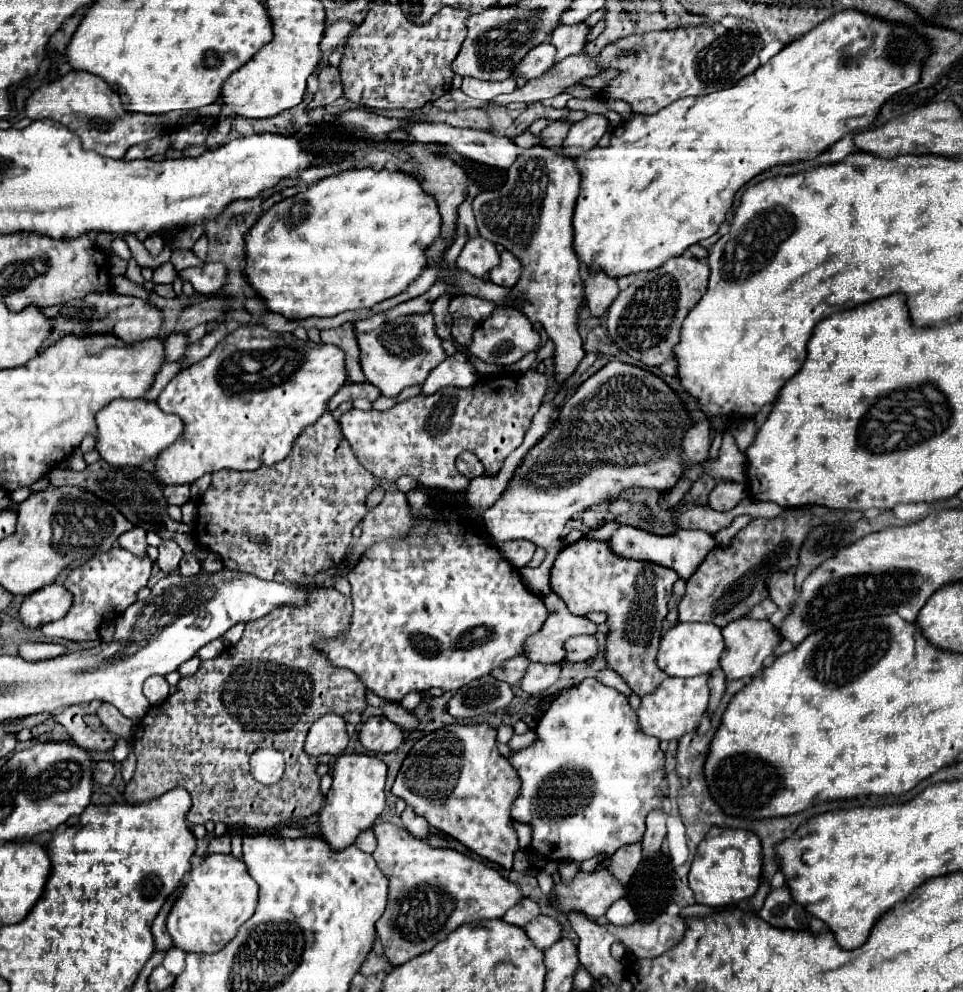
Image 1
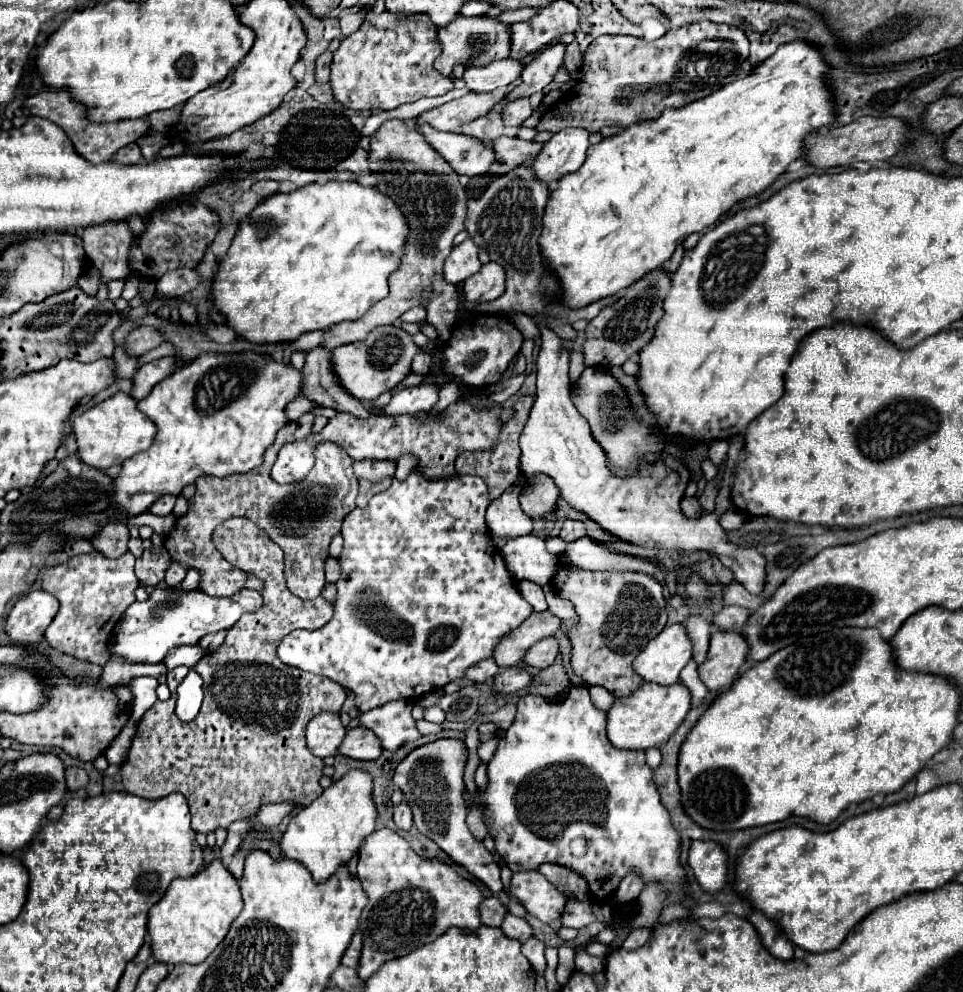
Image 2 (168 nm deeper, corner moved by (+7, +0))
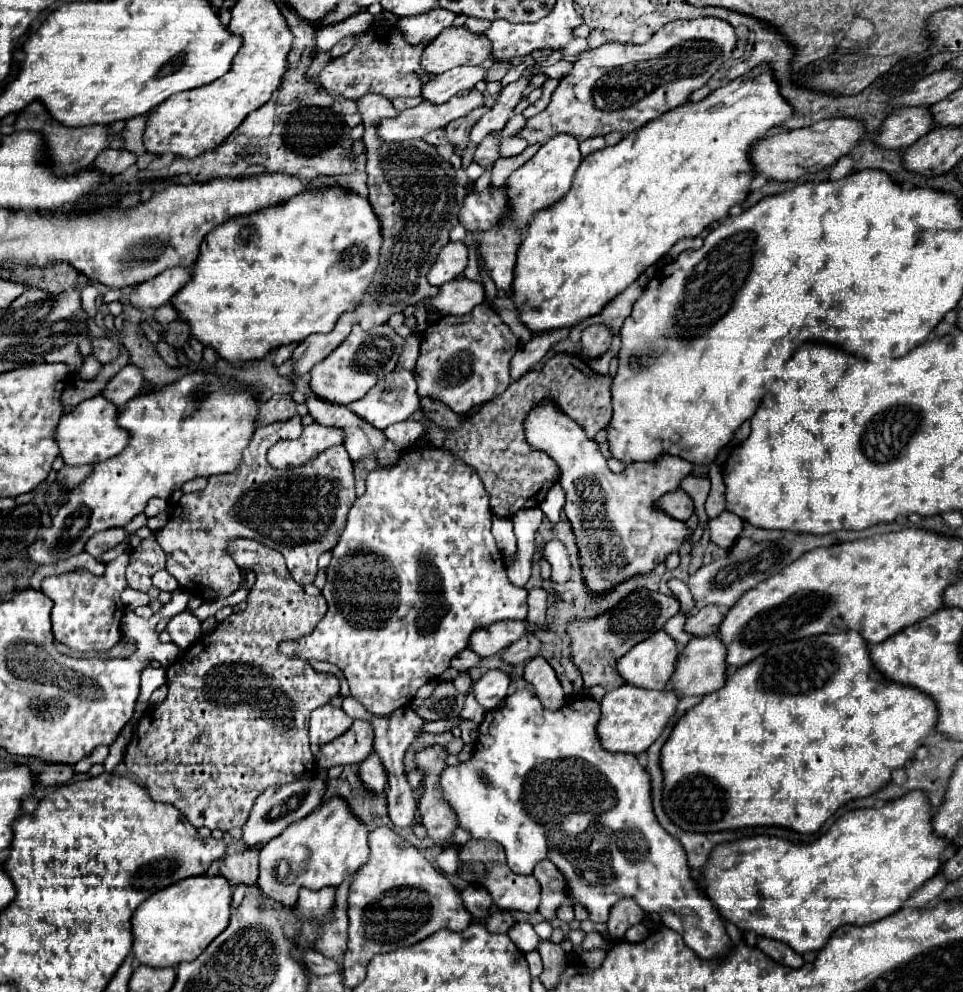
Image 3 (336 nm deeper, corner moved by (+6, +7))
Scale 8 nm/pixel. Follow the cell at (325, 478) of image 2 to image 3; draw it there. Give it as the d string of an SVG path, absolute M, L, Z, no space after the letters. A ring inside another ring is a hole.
M293 416L283 422L273 422L261 426L249 448L245 448L243 462L235 472L217 474L207 478L207 486L203 492L183 494L173 516L155 536L159 546L167 554L167 570L179 582L179 586L191 596L199 596L203 600L215 600L221 596L229 596L239 586L239 566L233 562L229 554L225 554L225 532L255 532L255 538L267 544L273 550L283 552L287 568L293 580L301 586L313 584L317 574L317 560L323 552L331 550L337 538L345 530L347 514L355 502L355 478L353 478L353 462L349 454L345 454L345 446L331 446L315 460L299 466L295 470L273 470L267 462L267 450L281 438L297 438L303 430L301 416Z

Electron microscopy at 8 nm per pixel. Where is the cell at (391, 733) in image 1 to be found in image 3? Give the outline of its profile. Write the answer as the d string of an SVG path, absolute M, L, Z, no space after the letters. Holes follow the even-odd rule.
M355 720L353 726L337 740L321 746L321 754L317 756L319 768L359 764L373 754L373 728L365 720Z

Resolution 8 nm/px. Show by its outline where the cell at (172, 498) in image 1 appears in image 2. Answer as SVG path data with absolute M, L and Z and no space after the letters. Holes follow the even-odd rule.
M162 495L156 503L152 503L150 513L154 513L154 515L170 515L172 513L172 507L174 507L174 501L176 501L176 497Z

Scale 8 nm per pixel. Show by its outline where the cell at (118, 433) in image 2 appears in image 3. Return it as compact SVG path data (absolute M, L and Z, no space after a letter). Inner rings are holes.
M101 394L83 400L81 404L75 406L73 412L67 412L57 426L57 442L65 464L67 466L97 464L123 452L131 440L131 434L129 430L117 424L117 418L119 418L119 408Z

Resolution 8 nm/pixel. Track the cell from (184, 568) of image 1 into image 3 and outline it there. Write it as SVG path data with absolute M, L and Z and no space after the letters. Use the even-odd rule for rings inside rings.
M159 570L155 576L153 576L153 586L157 586L159 590L167 590L167 592L173 592L179 588L177 580L173 578L173 574L169 574L167 570Z

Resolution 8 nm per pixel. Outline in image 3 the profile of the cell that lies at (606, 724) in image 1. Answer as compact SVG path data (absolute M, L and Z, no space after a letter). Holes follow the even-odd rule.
M523 688L517 690L515 694L511 694L511 698L505 700L505 706L499 710L491 710L485 714L485 720L479 728L479 746L475 750L475 754L471 756L471 760L459 764L459 766L449 766L443 774L441 774L441 788L445 794L445 800L455 808L457 818L459 818L459 826L471 832L471 838L483 838L483 840L493 840L499 842L505 848L507 854L507 864L513 872L517 874L531 874L533 866L539 860L551 860L567 878L569 884L569 894L573 898L573 904L581 904L587 908L589 912L589 920L593 922L607 922L609 918L609 910L611 906L623 898L623 896L631 896L637 900L637 904L645 910L645 912L659 912L663 918L663 924L677 930L685 944L697 952L701 958L715 958L715 956L723 956L729 946L731 946L731 938L725 930L725 920L721 918L721 914L717 912L717 908L713 906L711 898L703 892L701 886L697 886L697 880L691 876L691 870L687 866L687 856L685 850L681 846L681 842L669 834L659 822L657 816L653 812L653 798L651 798L651 778L647 774L647 770L639 764L639 760L633 754L613 754L607 752L599 738L597 738L597 720L601 718L601 706L599 702L595 702L593 698L577 698L573 702L567 702L565 706L561 706L559 710L547 710L541 706L539 698Z

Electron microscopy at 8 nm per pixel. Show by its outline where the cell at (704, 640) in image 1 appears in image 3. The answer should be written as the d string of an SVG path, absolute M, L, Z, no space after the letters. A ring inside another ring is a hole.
M659 630L627 652L617 664L617 670L625 676L627 684L663 690L673 676L677 656L677 642L665 630Z

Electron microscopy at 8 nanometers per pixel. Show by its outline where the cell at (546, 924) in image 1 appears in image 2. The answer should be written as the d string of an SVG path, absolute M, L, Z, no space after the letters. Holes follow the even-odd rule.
M508 913L508 917L504 917L500 929L502 929L502 933L506 933L506 937L512 937L516 941L528 941L534 935L532 927L524 919L514 917L510 913Z

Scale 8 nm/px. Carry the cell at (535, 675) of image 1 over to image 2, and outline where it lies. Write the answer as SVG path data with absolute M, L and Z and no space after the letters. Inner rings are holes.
M506 667L494 677L492 689L498 693L516 693L530 685L530 675L522 667Z

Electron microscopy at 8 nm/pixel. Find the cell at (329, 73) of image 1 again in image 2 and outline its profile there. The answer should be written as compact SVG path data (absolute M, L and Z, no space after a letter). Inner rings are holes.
M326 51L316 59L316 81L328 83L330 79L330 63L332 63L332 53Z

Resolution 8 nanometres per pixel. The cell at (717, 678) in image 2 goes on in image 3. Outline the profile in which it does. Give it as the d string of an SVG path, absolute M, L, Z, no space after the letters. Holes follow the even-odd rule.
M697 636L683 648L673 680L669 680L667 690L675 690L679 696L697 696L717 692L727 678L727 646L717 636Z

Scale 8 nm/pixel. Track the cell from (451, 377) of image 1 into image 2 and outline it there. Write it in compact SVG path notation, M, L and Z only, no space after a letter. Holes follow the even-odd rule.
M428 377L428 385L420 387L406 387L402 391L396 391L388 405L374 407L366 405L370 415L412 415L412 413L428 413L432 405L438 401L438 387L432 383L432 377Z

